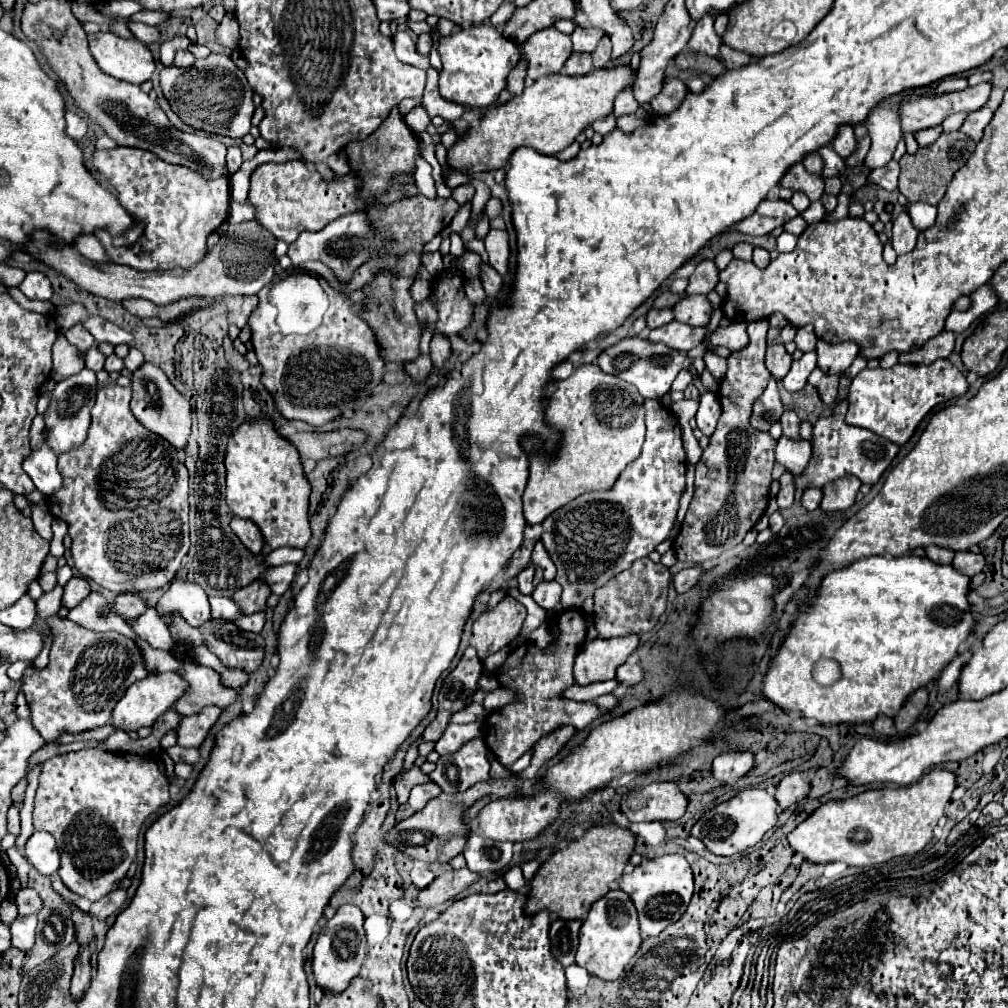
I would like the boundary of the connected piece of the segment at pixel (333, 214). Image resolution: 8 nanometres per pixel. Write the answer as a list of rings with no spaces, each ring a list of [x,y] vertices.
[[[289,160],[283,164],[261,164],[251,174],[251,190],[247,202],[255,208],[255,220],[261,222],[277,240],[293,244],[303,230],[323,230],[329,222],[349,212],[361,210],[365,204],[357,200],[357,184],[353,176],[335,178],[331,184],[323,182],[319,172],[301,160]]]

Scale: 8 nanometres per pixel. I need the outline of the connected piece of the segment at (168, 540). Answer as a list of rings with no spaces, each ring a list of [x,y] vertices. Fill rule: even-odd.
[[[107,382],[99,388],[97,392],[97,402],[93,406],[93,414],[91,414],[91,428],[89,428],[89,436],[85,440],[85,444],[77,450],[71,450],[69,454],[61,454],[59,456],[59,472],[65,480],[65,486],[57,492],[53,492],[49,496],[49,506],[51,506],[51,514],[57,518],[63,518],[69,526],[69,536],[73,540],[71,544],[71,556],[75,562],[75,568],[79,570],[79,574],[83,574],[85,578],[97,582],[101,588],[113,590],[113,592],[123,592],[123,590],[147,590],[147,588],[161,588],[167,582],[171,582],[177,574],[177,570],[181,568],[181,560],[183,556],[189,552],[189,472],[185,468],[185,464],[179,460],[179,450],[175,446],[171,446],[169,442],[165,442],[165,438],[153,434],[151,430],[147,430],[129,410],[129,400],[131,400],[131,388],[121,388],[115,382]]]

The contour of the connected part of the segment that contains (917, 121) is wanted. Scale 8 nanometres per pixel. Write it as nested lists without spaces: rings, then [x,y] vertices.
[[[983,82],[959,92],[927,96],[927,94],[909,94],[899,104],[901,130],[915,134],[917,130],[939,126],[947,116],[957,112],[975,112],[983,108],[989,100],[991,84]]]

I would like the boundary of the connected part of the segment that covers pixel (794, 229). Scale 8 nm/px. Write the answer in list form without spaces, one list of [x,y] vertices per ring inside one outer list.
[[[797,216],[797,218],[789,220],[789,222],[785,222],[785,226],[783,226],[785,232],[791,232],[791,234],[795,234],[795,236],[801,236],[805,228],[807,228],[807,222],[805,222],[801,216]]]

